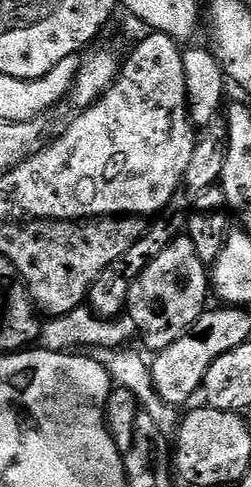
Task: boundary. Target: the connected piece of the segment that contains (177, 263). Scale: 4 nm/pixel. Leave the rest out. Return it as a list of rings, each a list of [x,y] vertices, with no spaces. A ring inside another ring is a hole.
[[[183,234],[177,236],[164,250],[160,250],[160,254],[156,254],[150,265],[135,278],[126,299],[126,312],[132,318],[132,322],[136,322],[140,340],[151,348],[151,353],[157,354],[172,346],[176,338],[183,336],[202,317],[203,312],[208,308],[206,295],[210,296],[211,292],[211,273],[208,271],[208,266],[200,262],[200,254],[196,254],[196,246],[192,246],[190,237]]]

